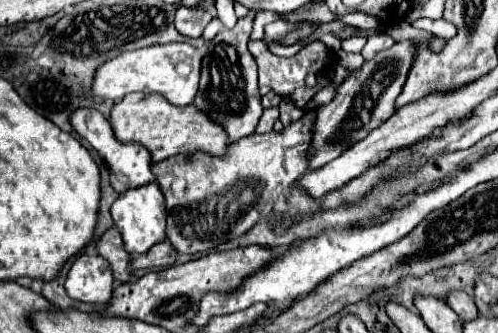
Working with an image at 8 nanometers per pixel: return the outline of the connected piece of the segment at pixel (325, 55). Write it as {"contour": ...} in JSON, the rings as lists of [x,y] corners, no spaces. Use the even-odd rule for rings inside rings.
{"contour":[[[251,40],[249,42],[249,52],[255,56],[257,66],[259,66],[259,86],[269,86],[279,96],[291,96],[297,88],[305,86],[305,76],[307,74],[311,74],[311,72],[321,74],[321,72],[329,70],[331,60],[335,60],[333,50],[329,46],[325,46],[321,40],[315,40],[315,42],[307,44],[303,50],[299,50],[291,58],[277,58],[269,50],[265,50],[263,40]]]}

